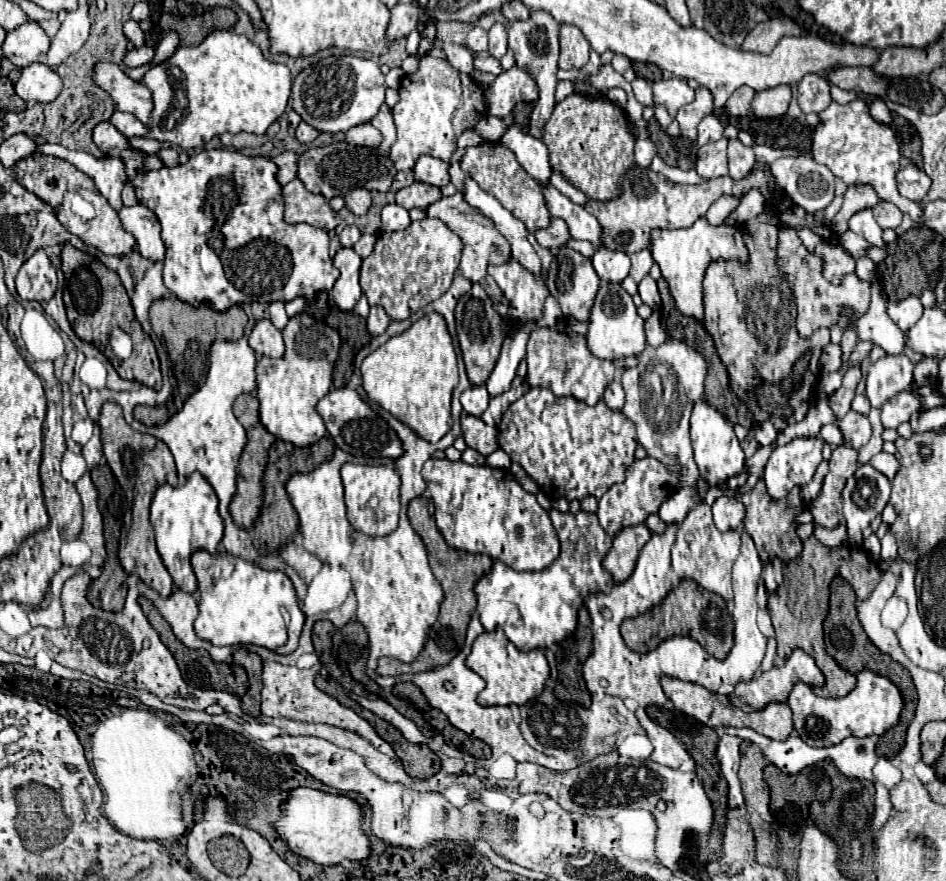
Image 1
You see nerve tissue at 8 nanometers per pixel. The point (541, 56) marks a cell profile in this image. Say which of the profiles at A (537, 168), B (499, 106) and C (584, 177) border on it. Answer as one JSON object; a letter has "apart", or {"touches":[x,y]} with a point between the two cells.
{"A":{"touches":[535,136]},"B":{"touches":[532,80]},"C":{"touches":[546,120]}}

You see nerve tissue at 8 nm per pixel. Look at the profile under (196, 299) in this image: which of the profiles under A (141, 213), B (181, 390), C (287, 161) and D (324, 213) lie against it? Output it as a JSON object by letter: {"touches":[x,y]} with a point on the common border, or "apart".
{"A":{"touches":[160,226]},"B":{"touches":[203,304]},"C":{"touches":[276,171]},"D":{"touches":[296,223]}}

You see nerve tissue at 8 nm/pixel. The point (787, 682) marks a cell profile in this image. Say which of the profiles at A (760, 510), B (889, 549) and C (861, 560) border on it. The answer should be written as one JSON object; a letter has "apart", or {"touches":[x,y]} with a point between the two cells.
{"A":"apart","B":"apart","C":{"touches":[815,663]}}

